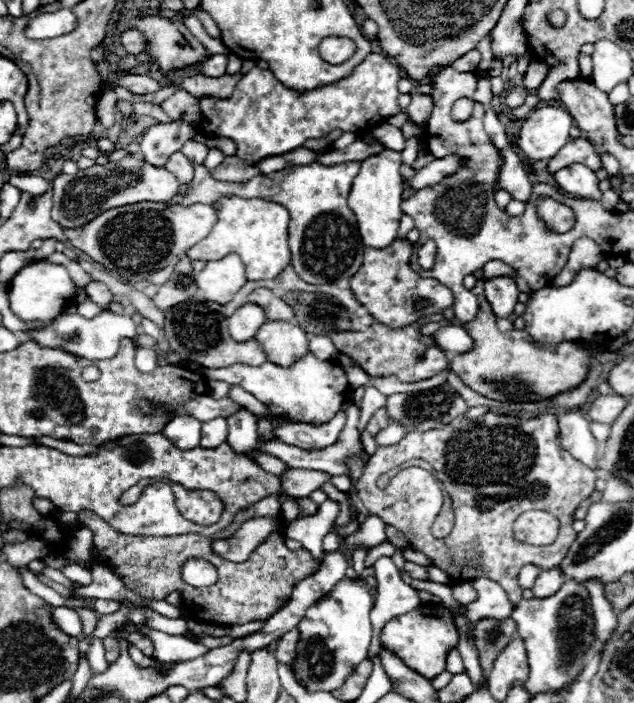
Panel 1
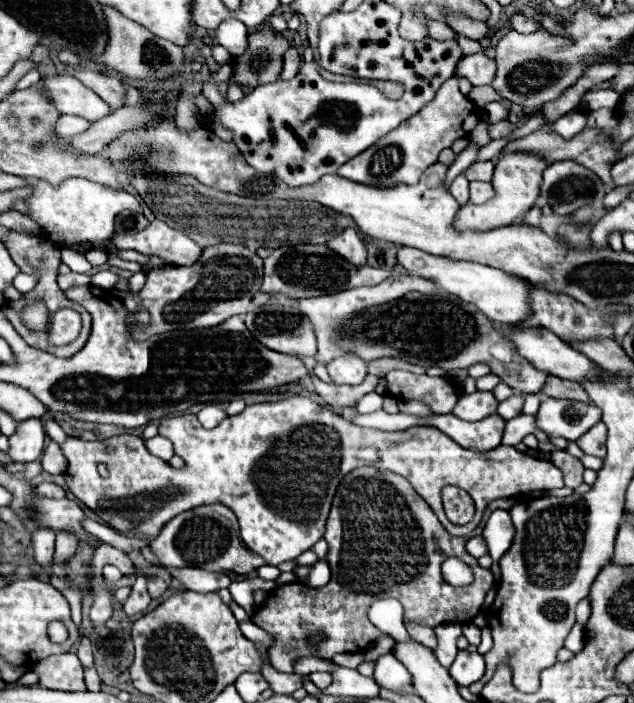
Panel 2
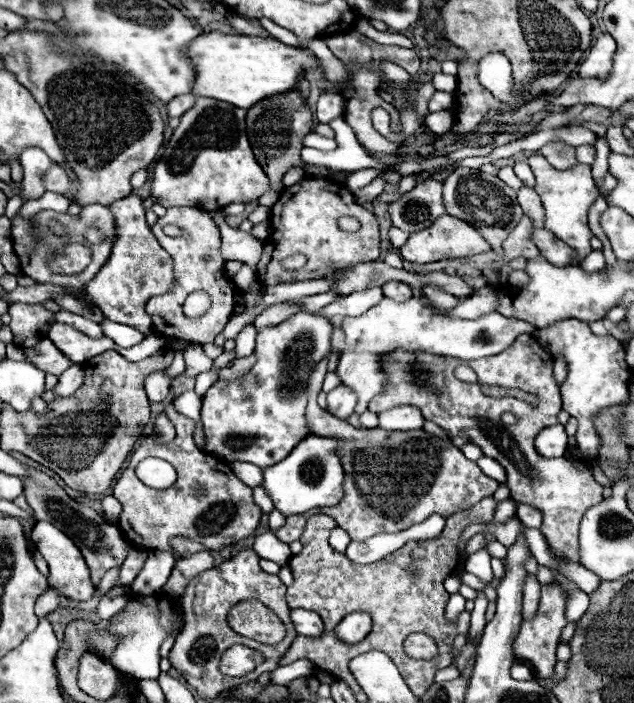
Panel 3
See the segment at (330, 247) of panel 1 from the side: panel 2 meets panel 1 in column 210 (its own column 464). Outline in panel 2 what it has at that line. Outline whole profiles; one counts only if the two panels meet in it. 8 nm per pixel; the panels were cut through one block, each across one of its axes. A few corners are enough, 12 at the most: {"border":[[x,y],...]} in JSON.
{"border":[[460,174],[450,184],[450,194],[466,204],[468,194],[468,180]]}

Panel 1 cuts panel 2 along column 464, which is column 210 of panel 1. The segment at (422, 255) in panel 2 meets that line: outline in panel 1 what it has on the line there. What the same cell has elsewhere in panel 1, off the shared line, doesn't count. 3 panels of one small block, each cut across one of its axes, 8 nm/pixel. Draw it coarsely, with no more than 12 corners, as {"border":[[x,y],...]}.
{"border":[[238,254],[196,274],[204,298],[228,304],[246,282]]}

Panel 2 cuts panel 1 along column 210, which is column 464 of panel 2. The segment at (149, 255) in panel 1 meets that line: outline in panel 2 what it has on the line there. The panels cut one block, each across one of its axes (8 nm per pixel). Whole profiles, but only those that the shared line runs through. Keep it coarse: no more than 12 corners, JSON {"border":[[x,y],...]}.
{"border":[[532,152],[494,160],[496,196],[466,204],[458,230],[514,224],[540,196],[546,160]]}

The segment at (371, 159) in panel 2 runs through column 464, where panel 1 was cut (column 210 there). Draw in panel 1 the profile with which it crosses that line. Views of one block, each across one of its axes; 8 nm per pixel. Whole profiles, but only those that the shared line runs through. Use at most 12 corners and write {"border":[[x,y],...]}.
{"border":[[368,54],[312,92],[256,66],[230,100],[178,90],[160,106],[238,158],[292,152],[404,112],[402,74]]}

